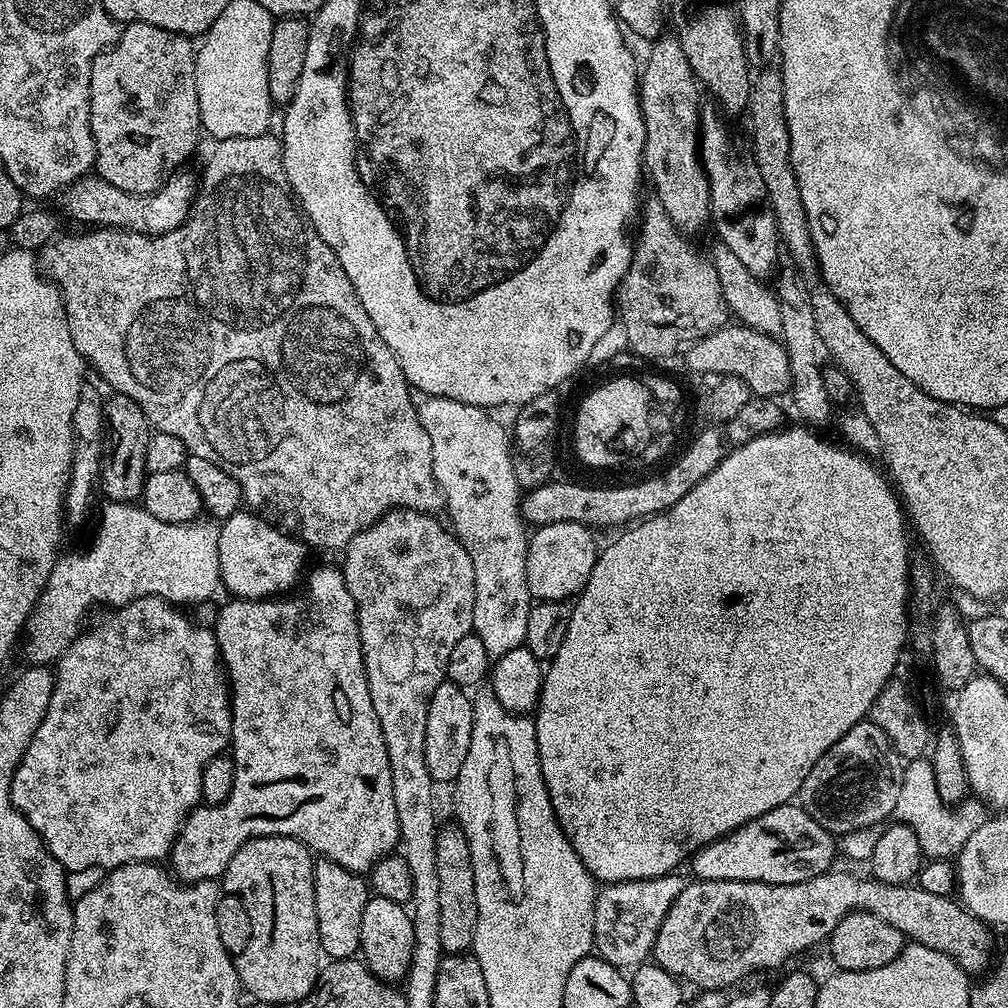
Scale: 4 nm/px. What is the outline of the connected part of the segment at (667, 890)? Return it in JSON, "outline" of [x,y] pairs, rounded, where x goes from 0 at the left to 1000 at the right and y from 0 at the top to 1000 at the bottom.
{"outline":[[[670,865],[647,872],[619,873],[598,878],[592,884],[589,903],[588,939],[592,947],[616,962],[640,955],[646,949],[653,923],[665,899],[683,876],[682,870],[676,867]]]}

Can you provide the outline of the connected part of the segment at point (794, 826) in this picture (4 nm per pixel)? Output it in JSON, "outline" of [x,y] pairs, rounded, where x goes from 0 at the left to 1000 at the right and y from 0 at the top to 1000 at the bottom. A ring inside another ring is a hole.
{"outline":[[[783,796],[772,800],[768,804],[764,804],[760,808],[756,808],[752,812],[748,812],[744,815],[740,815],[736,819],[732,819],[727,825],[721,825],[716,831],[712,831],[703,837],[697,839],[685,850],[685,858],[687,857],[687,869],[692,873],[731,873],[732,875],[760,875],[761,877],[791,877],[792,875],[800,875],[809,869],[814,869],[816,865],[822,864],[826,860],[825,852],[831,849],[831,833],[824,825],[820,825],[812,815],[808,815],[808,812],[804,812],[804,808],[800,808],[800,804],[795,802],[793,797]]]}

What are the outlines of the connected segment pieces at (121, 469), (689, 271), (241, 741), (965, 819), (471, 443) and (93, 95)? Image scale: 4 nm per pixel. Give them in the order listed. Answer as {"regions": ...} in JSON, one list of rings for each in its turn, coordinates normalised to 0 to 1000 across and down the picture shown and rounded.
{"regions":[[[[108,392],[108,397],[102,398],[104,430],[99,445],[99,475],[97,477],[101,488],[107,496],[116,496],[122,500],[140,495],[143,486],[143,474],[147,468],[145,450],[147,439],[151,434],[145,411],[127,393]]],[[[644,198],[640,206],[638,203],[635,235],[630,235],[627,259],[615,278],[609,302],[624,343],[633,352],[651,357],[717,325],[723,320],[724,309],[706,258],[683,239],[686,237],[661,212],[654,198]]],[[[321,560],[305,568],[306,580],[299,591],[287,590],[285,593],[263,593],[261,595],[227,594],[227,599],[218,603],[214,611],[212,626],[218,642],[221,666],[228,680],[230,691],[230,733],[228,749],[232,756],[232,780],[228,788],[218,798],[202,798],[191,802],[183,813],[182,819],[171,837],[169,846],[170,864],[180,875],[191,873],[214,873],[221,870],[228,851],[246,833],[255,829],[291,829],[308,842],[314,850],[335,855],[343,863],[354,867],[364,866],[374,854],[386,848],[396,838],[395,804],[391,804],[391,780],[387,776],[387,752],[383,752],[383,736],[379,732],[379,720],[371,708],[371,696],[367,696],[367,681],[361,664],[357,626],[351,593],[341,576],[341,568],[336,563],[328,563]]],[[[916,750],[898,757],[895,781],[885,810],[890,816],[900,817],[907,823],[913,844],[918,850],[943,852],[951,848],[962,828],[982,812],[982,804],[974,794],[966,790],[957,796],[940,799],[931,786],[924,753]]],[[[421,393],[413,407],[413,414],[419,419],[419,427],[423,427],[429,439],[429,465],[433,481],[437,484],[439,503],[444,503],[444,512],[448,515],[447,527],[451,528],[452,535],[460,541],[470,558],[472,584],[468,626],[478,633],[485,652],[495,653],[520,639],[522,617],[526,613],[530,593],[522,577],[525,529],[520,528],[522,517],[516,511],[518,485],[512,481],[510,474],[510,448],[506,443],[506,433],[502,425],[488,413],[491,412],[483,405],[466,403],[462,399],[450,399],[450,395],[438,393]]],[[[123,24],[121,31],[116,35],[114,44],[110,48],[97,53],[91,60],[89,69],[89,125],[91,136],[95,142],[95,161],[93,164],[94,174],[109,181],[118,188],[129,191],[148,191],[154,189],[164,180],[165,176],[180,166],[182,159],[190,155],[194,142],[200,136],[198,126],[198,110],[194,100],[194,76],[192,74],[192,48],[184,37],[178,36],[175,32],[161,31],[157,26],[148,24]]]]}

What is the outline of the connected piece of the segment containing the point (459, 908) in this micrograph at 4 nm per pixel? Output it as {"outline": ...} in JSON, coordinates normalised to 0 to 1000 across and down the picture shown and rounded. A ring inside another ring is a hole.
{"outline":[[[455,818],[438,820],[433,827],[435,895],[438,896],[438,934],[441,945],[456,946],[469,935],[473,921],[473,888],[470,885],[469,853],[465,835]]]}

